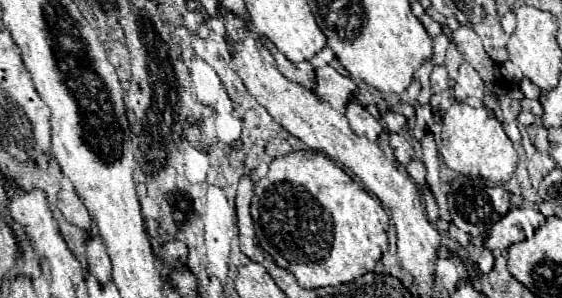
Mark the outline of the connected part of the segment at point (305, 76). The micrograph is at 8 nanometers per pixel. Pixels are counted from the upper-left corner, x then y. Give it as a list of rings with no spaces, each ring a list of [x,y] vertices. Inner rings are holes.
[[[261,37],[265,43],[267,43],[267,47],[273,51],[273,57],[275,57],[275,61],[277,61],[277,67],[279,67],[279,71],[287,77],[287,79],[291,79],[291,81],[295,81],[295,83],[299,83],[299,85],[303,85],[303,87],[307,87],[307,89],[313,89],[315,87],[315,71],[313,71],[313,67],[311,67],[311,63],[309,61],[301,61],[301,63],[291,63],[289,59],[285,59],[275,47],[273,47],[273,43],[269,43],[265,37]]]

